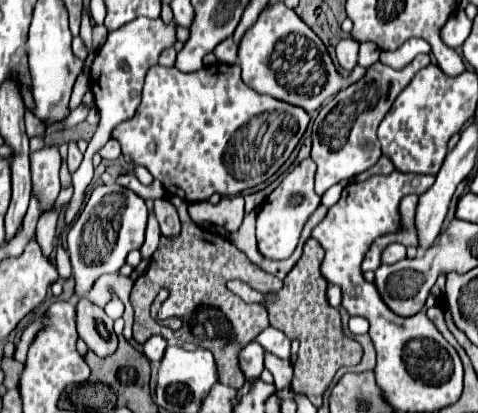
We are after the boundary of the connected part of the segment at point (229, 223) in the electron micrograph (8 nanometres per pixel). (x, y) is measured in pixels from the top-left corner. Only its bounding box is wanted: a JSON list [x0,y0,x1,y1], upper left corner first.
[188,195,244,233]

